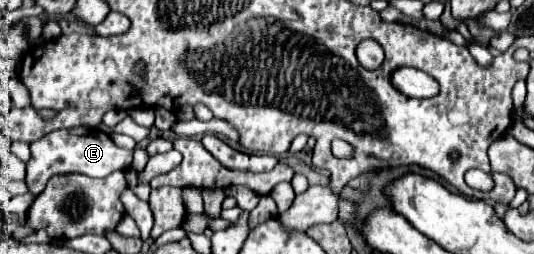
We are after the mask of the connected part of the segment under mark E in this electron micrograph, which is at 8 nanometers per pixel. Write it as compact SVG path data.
M74 128L74 130L52 130L44 138L30 144L30 160L26 162L26 184L28 190L38 196L46 182L58 174L84 174L90 178L106 178L116 170L124 170L132 164L132 152L118 148L108 134L92 128Z

